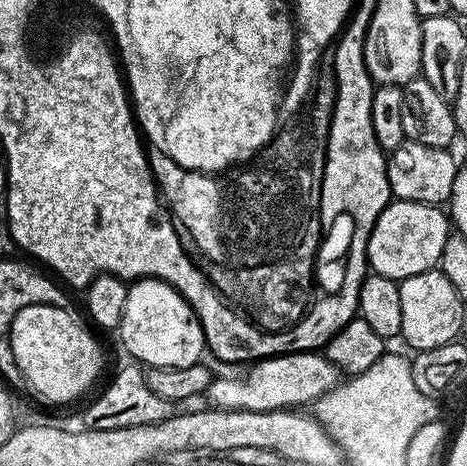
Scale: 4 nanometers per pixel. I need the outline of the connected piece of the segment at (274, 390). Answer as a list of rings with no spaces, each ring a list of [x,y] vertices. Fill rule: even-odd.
[[[321,352],[283,353],[280,357],[267,357],[255,364],[248,373],[232,377],[215,376],[204,392],[205,399],[216,409],[232,411],[272,412],[291,407],[309,406],[340,384],[340,371]]]

